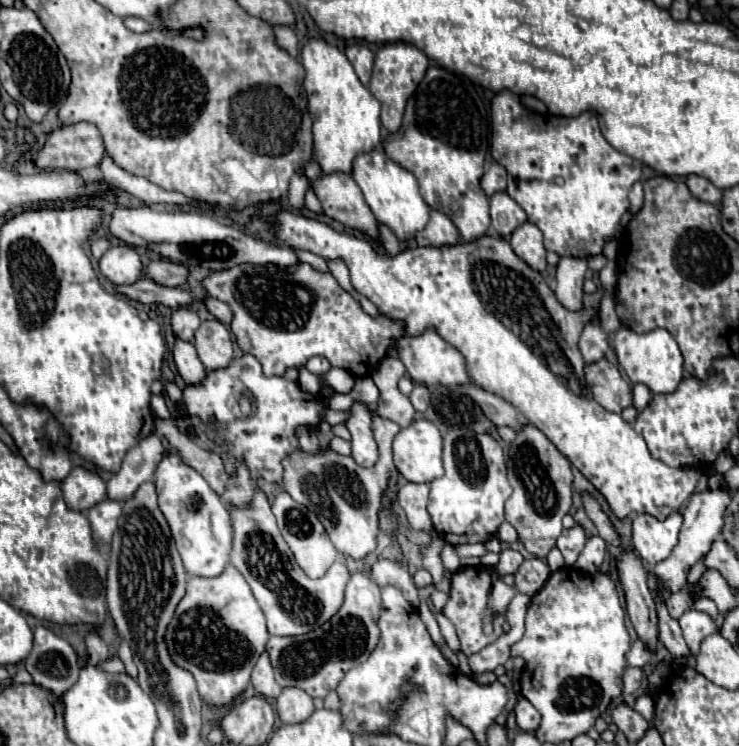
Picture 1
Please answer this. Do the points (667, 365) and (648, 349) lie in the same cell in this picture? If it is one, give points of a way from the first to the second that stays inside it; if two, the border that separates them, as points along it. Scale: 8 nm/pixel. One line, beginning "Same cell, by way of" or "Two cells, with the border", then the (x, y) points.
Same cell, by way of (661, 353)

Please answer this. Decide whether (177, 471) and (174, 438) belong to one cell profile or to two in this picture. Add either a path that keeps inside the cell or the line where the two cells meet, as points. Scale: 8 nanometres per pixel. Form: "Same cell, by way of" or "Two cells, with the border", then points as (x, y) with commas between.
Two cells, with the border (169, 452), (177, 454), (187, 466), (196, 470), (215, 491), (215, 494), (222, 497)

